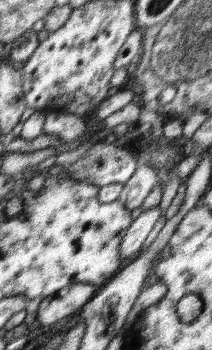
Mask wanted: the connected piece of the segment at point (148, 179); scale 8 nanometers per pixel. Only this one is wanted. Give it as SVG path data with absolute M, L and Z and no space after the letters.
M141 162L137 165L136 171L130 176L130 179L123 183L117 200L123 202L130 211L138 209L157 183L156 172L147 165L147 162Z

